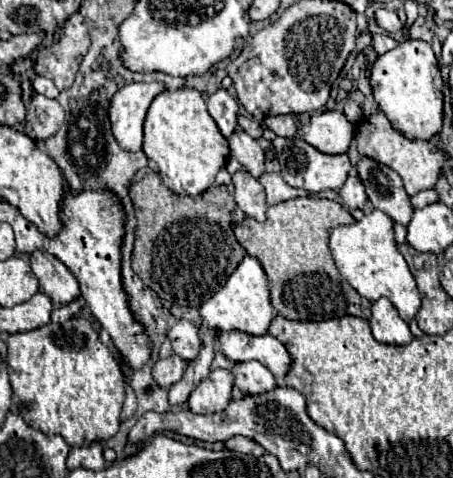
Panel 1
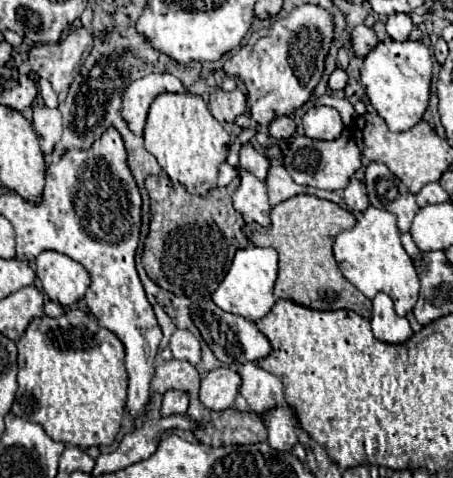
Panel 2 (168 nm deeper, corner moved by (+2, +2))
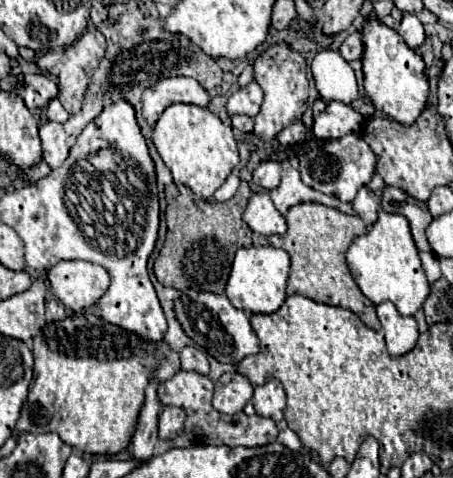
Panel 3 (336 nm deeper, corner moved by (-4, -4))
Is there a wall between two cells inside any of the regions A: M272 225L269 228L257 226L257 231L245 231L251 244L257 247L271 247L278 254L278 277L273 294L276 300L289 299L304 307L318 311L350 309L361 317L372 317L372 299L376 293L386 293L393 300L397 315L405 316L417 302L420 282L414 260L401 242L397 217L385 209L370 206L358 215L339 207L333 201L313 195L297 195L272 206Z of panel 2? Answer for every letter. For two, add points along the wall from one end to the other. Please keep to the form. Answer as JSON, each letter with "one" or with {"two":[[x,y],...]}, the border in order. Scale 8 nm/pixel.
{"A":{"two":[[357,215],[354,225],[343,230],[335,237],[331,250],[340,272],[371,300]]}}

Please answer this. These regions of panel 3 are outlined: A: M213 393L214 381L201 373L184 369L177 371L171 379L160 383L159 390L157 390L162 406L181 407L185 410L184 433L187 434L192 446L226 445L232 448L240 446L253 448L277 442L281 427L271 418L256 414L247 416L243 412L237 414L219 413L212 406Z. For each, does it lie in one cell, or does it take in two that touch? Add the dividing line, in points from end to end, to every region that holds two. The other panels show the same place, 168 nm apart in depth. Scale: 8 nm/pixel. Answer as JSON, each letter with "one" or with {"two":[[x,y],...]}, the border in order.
{"A":"one"}

